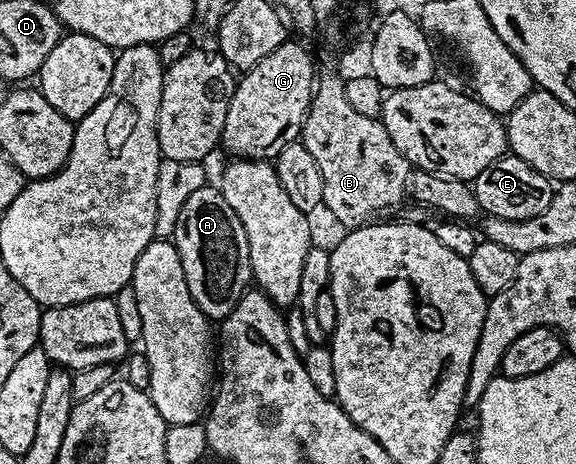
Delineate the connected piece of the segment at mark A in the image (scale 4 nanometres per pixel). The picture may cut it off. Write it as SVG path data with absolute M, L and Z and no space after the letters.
M212 184L198 188L182 205L170 238L180 253L190 296L204 317L222 320L230 316L244 291L249 289L253 277L246 228L242 220L234 216L234 208L226 204L226 196L222 196L222 192Z

